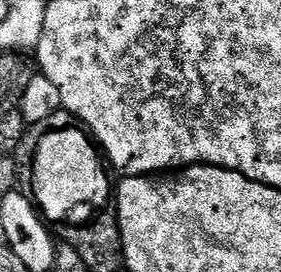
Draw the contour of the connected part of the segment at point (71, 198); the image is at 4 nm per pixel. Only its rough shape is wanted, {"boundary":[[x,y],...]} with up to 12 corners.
{"boundary":[[87,130],[42,136],[31,194],[49,224],[109,206],[114,183]]}

